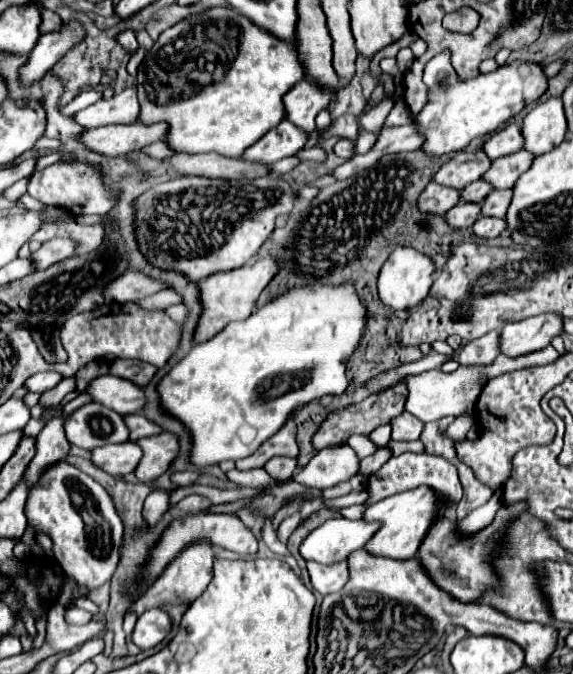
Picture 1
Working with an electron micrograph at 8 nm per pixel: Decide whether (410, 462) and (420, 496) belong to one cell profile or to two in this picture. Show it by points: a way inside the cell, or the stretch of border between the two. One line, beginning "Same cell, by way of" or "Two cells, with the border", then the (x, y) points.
Two cells, with the border (368, 506), (380, 501), (380, 498), (386, 495), (402, 493), (421, 485), (428, 485), (441, 495), (445, 501), (454, 504)

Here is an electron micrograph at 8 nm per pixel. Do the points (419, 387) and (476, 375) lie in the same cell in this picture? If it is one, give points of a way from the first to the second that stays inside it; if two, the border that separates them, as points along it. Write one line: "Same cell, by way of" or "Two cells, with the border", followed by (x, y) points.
Same cell, by way of (447, 387)

